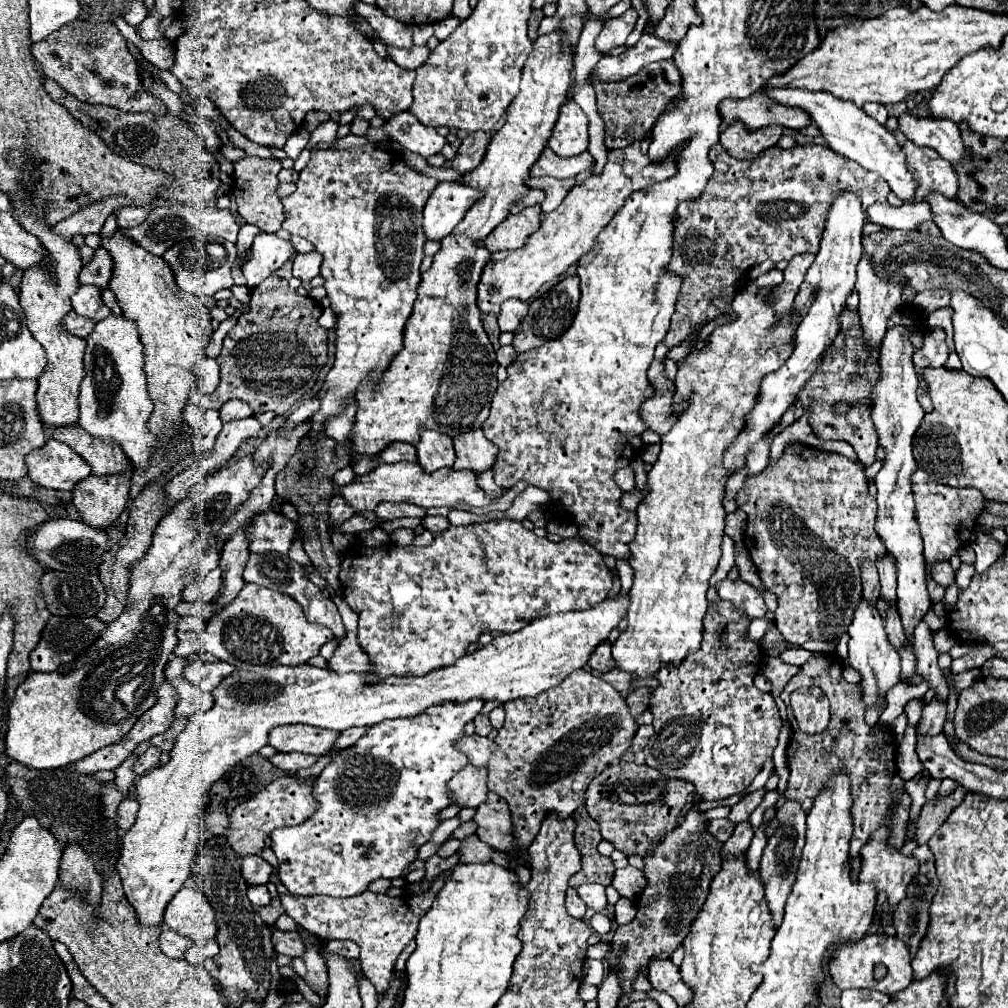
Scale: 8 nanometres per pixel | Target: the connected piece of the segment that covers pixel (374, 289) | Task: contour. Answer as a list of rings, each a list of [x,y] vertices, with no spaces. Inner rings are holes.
[[[362,145],[352,149],[328,149],[312,155],[310,163],[300,171],[296,191],[282,199],[286,221],[282,229],[292,235],[308,239],[324,257],[320,275],[328,291],[330,307],[336,313],[336,359],[318,391],[320,409],[306,421],[310,425],[308,439],[324,433],[328,417],[344,411],[356,397],[364,379],[382,379],[392,357],[400,353],[404,341],[404,325],[416,301],[416,287],[420,283],[420,263],[424,259],[424,233],[422,233],[422,207],[438,185],[436,179],[420,175],[406,165],[402,155],[390,153],[376,145]]]

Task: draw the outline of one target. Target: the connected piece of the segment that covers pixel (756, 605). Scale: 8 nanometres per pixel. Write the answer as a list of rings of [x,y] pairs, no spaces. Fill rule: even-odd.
[[[724,579],[716,585],[716,591],[722,601],[732,603],[732,607],[740,609],[748,619],[766,615],[766,605],[764,605],[762,595],[752,585],[744,583],[742,579],[738,581]]]

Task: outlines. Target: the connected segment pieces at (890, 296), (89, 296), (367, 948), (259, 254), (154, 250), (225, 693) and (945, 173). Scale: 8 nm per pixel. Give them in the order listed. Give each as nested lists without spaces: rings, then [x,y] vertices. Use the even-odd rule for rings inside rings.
[[[862,255],[862,261],[858,263],[858,281],[856,281],[856,291],[860,295],[860,307],[858,307],[858,315],[860,315],[860,329],[862,329],[862,337],[868,349],[878,349],[882,335],[886,331],[886,323],[888,317],[892,317],[892,313],[898,313],[902,309],[902,289],[896,283],[890,281],[882,281],[876,273],[874,267],[870,265],[870,259],[866,255]]]
[[[80,285],[78,291],[72,295],[72,309],[86,319],[92,319],[94,323],[108,317],[112,311],[104,305],[100,299],[100,289],[92,285]]]
[[[442,871],[432,883],[430,889],[424,893],[404,893],[400,897],[388,897],[386,893],[372,893],[364,891],[356,897],[282,897],[284,911],[304,929],[318,935],[320,939],[350,939],[360,947],[360,959],[364,967],[366,979],[376,987],[378,995],[384,997],[388,991],[388,983],[394,977],[394,965],[404,947],[416,937],[418,921],[428,913],[430,905],[436,899],[442,883],[448,879],[450,871]]]
[[[268,233],[256,235],[250,247],[250,257],[242,265],[242,273],[248,281],[248,287],[254,289],[256,285],[260,285],[272,271],[280,269],[292,253],[294,247],[290,241],[278,239],[276,235]]]
[[[174,205],[174,207],[156,207],[148,213],[146,221],[132,229],[122,229],[122,233],[134,241],[136,245],[142,245],[148,253],[162,257],[166,249],[170,249],[174,243],[190,239],[190,237],[220,237],[226,241],[236,243],[238,225],[230,209],[218,209],[218,207],[194,207],[194,205]]]
[[[616,595],[612,599],[604,599],[590,611],[556,613],[556,615],[540,617],[538,621],[532,621],[532,625],[526,625],[516,633],[504,633],[492,639],[492,643],[472,653],[466,653],[454,665],[448,665],[444,669],[434,669],[432,673],[420,677],[392,675],[386,679],[368,681],[368,673],[332,673],[332,669],[320,669],[308,663],[296,667],[272,667],[264,673],[234,671],[212,691],[214,707],[206,713],[192,715],[188,719],[186,729],[178,735],[174,749],[170,751],[170,761],[162,767],[148,771],[136,783],[140,811],[136,815],[136,823],[122,839],[122,851],[116,869],[122,879],[126,899],[136,909],[136,917],[140,925],[164,927],[164,909],[190,875],[190,861],[196,855],[196,845],[198,845],[198,825],[200,829],[204,827],[202,815],[210,803],[210,787],[238,761],[250,757],[252,753],[258,753],[264,745],[268,745],[268,733],[274,727],[304,723],[304,725],[344,731],[354,725],[370,727],[384,719],[416,717],[426,709],[444,703],[464,703],[470,699],[506,703],[520,697],[536,697],[542,691],[558,685],[572,671],[584,667],[592,649],[600,641],[608,639],[610,631],[618,625],[618,621],[626,617],[626,609],[628,609],[628,597]]]
[[[906,141],[902,145],[902,151],[906,153],[906,165],[908,171],[916,177],[916,197],[914,201],[924,201],[932,193],[940,193],[948,199],[958,199],[958,179],[956,169],[944,161],[934,149],[918,147],[912,141]]]

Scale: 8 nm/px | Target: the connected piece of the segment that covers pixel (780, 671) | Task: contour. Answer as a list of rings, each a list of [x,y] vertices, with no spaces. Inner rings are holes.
[[[766,657],[766,661],[760,667],[760,675],[764,675],[766,679],[772,681],[772,695],[778,695],[780,687],[786,685],[786,681],[790,681],[790,677],[794,677],[798,671],[800,671],[800,667],[788,665],[788,663],[780,661],[778,657]]]

